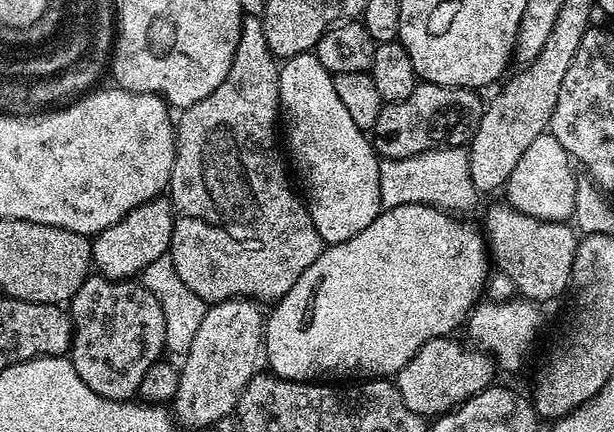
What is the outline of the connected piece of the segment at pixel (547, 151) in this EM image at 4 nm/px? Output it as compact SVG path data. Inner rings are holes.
M547 131L540 134L520 155L520 163L516 163L516 171L504 186L505 200L516 211L524 215L532 215L541 221L569 222L576 207L576 179L573 178L571 166L568 164L570 153L564 149Z

